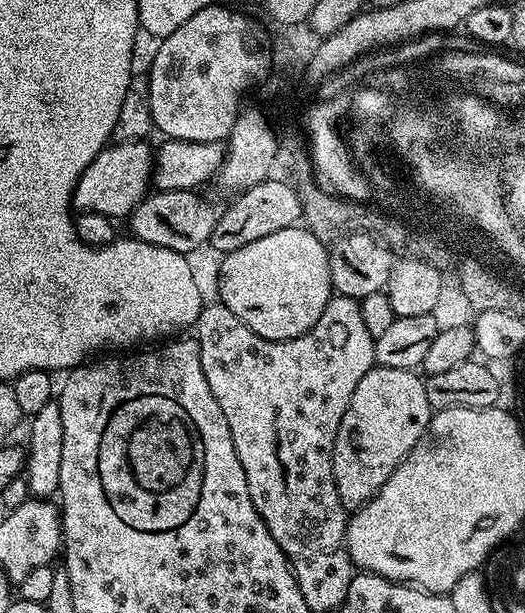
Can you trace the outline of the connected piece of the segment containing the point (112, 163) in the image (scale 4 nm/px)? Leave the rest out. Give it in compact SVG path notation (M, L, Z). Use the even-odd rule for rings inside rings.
M146 141L108 144L93 164L81 172L75 185L73 206L76 211L101 212L112 220L126 219L141 204L153 182L153 150Z

